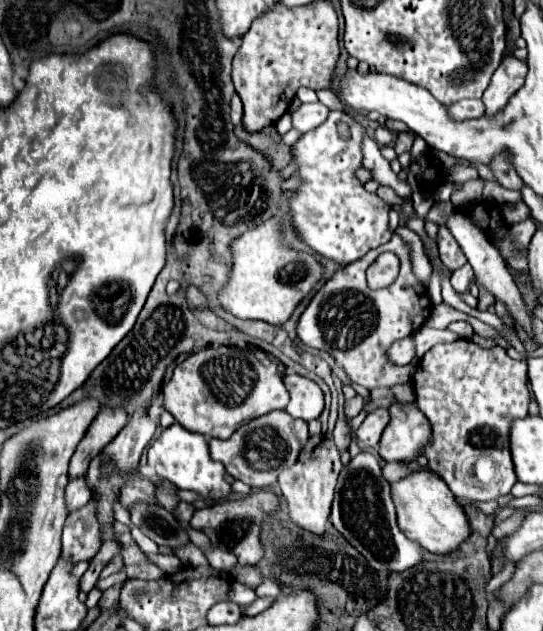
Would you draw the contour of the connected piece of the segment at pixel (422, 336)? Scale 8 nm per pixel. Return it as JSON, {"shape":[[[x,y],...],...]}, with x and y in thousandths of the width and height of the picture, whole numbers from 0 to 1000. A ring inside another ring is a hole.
{"shape":[[[777,517],[770,526],[762,526],[762,555],[766,555],[766,567],[777,567],[796,548],[810,545],[810,542],[836,542],[847,532],[832,529],[829,523],[796,523]]]}

